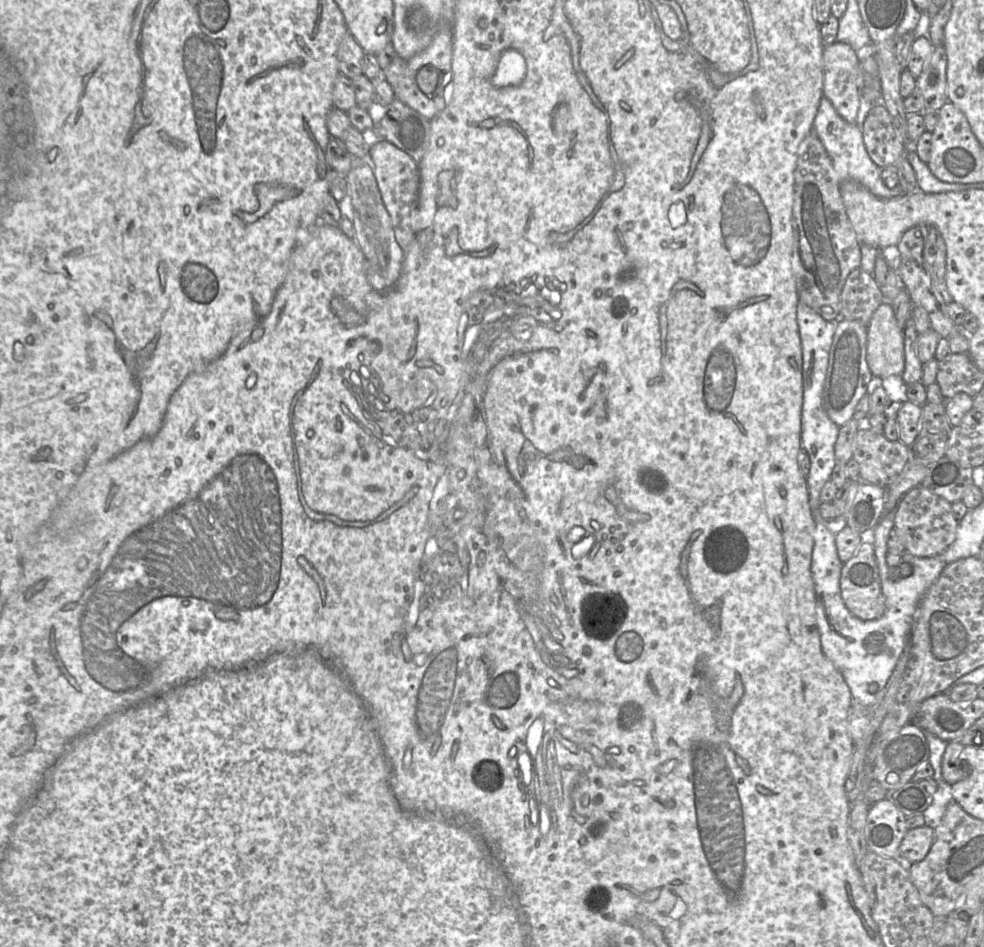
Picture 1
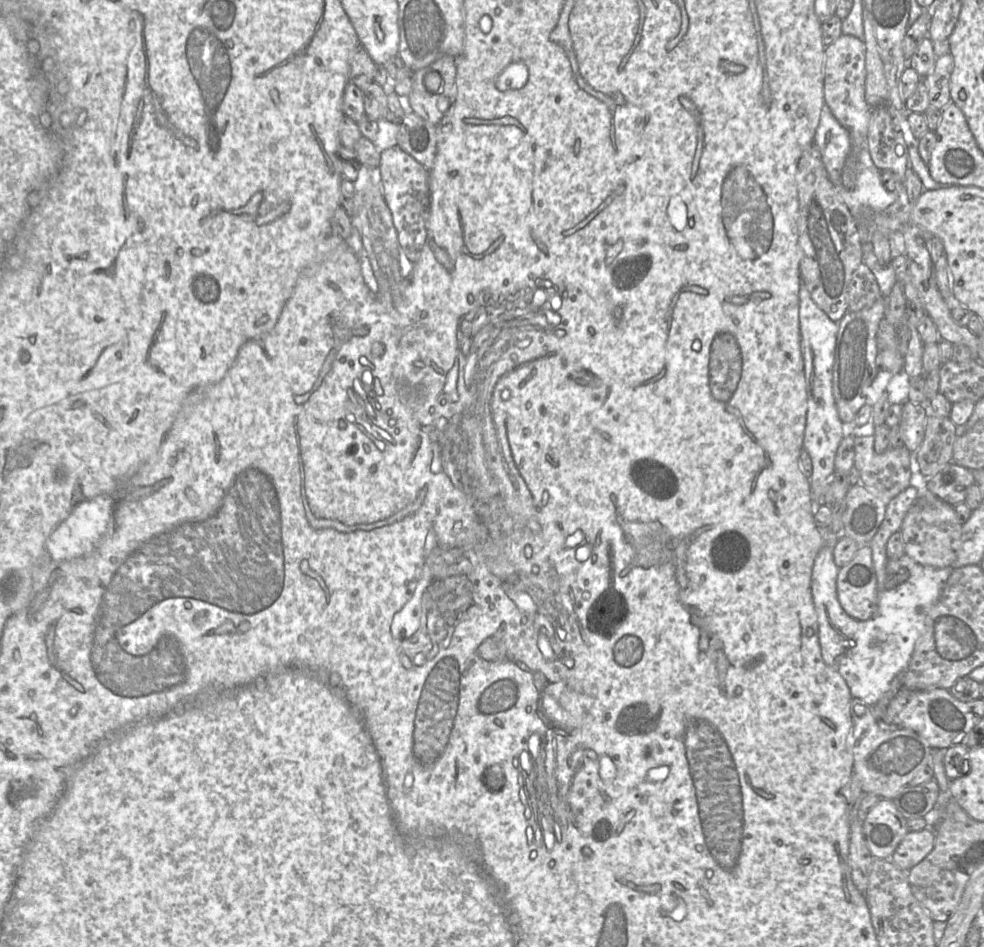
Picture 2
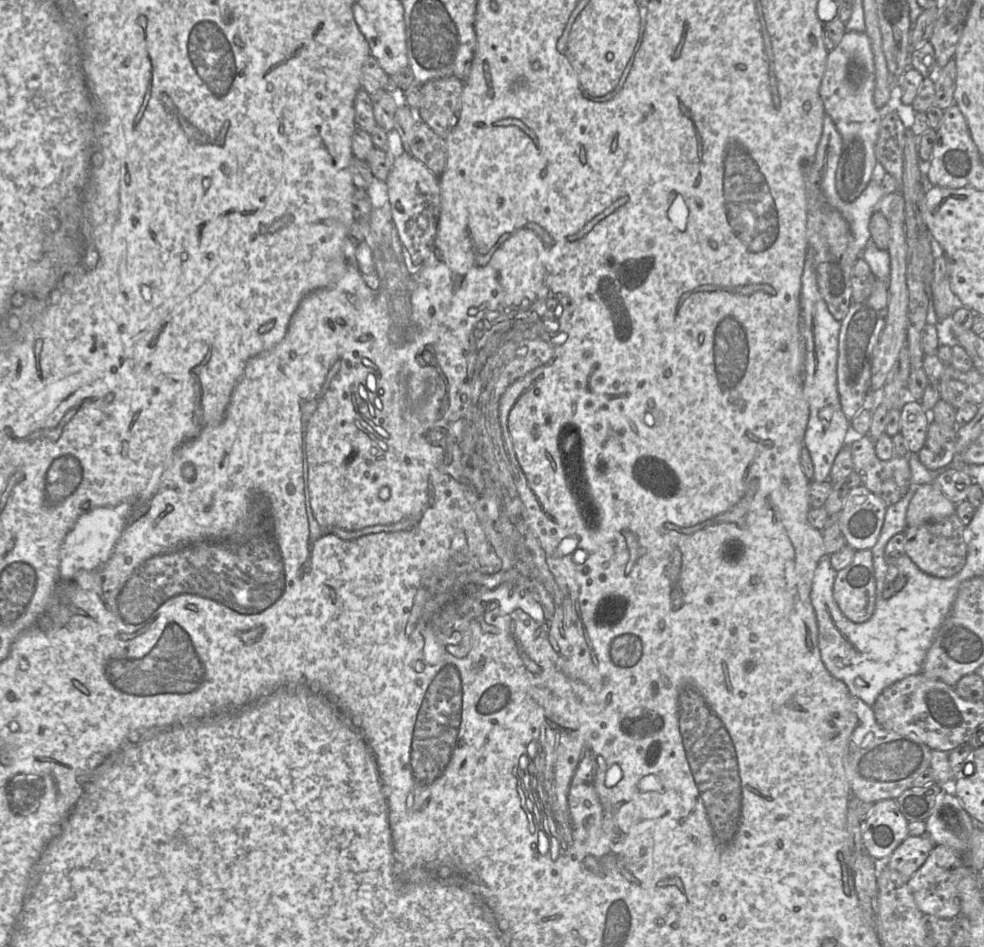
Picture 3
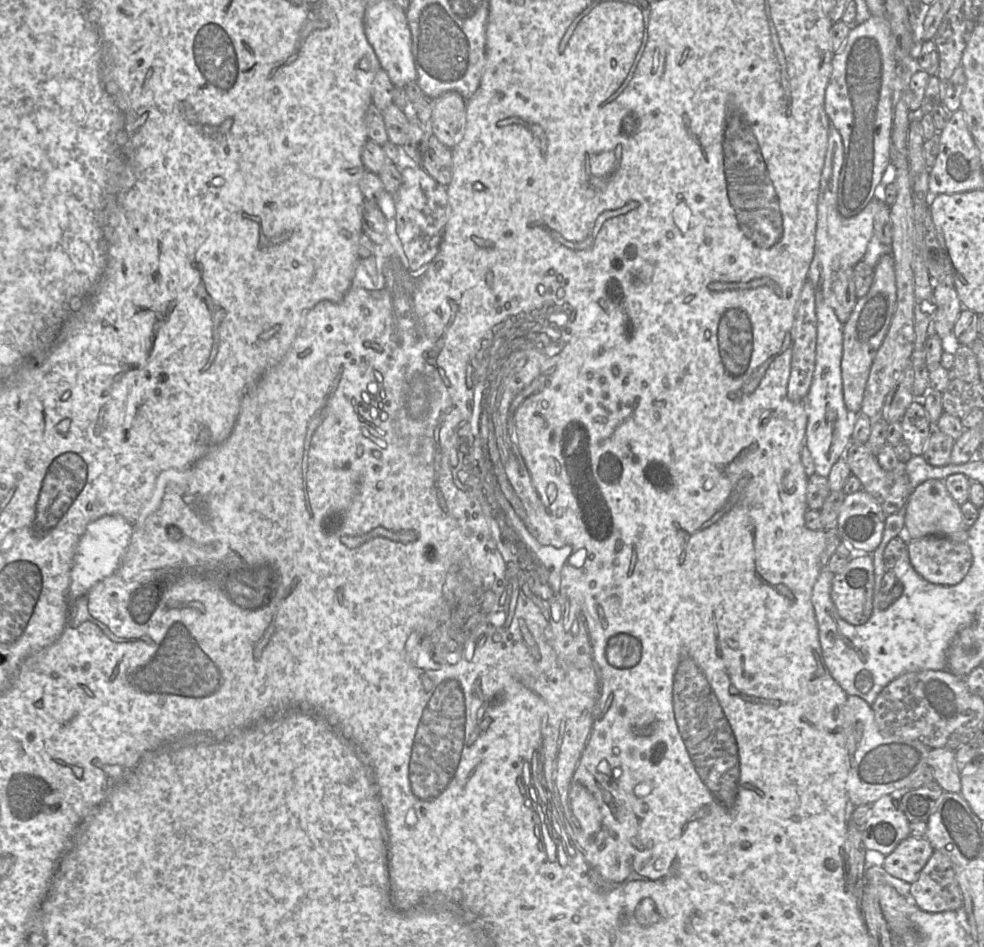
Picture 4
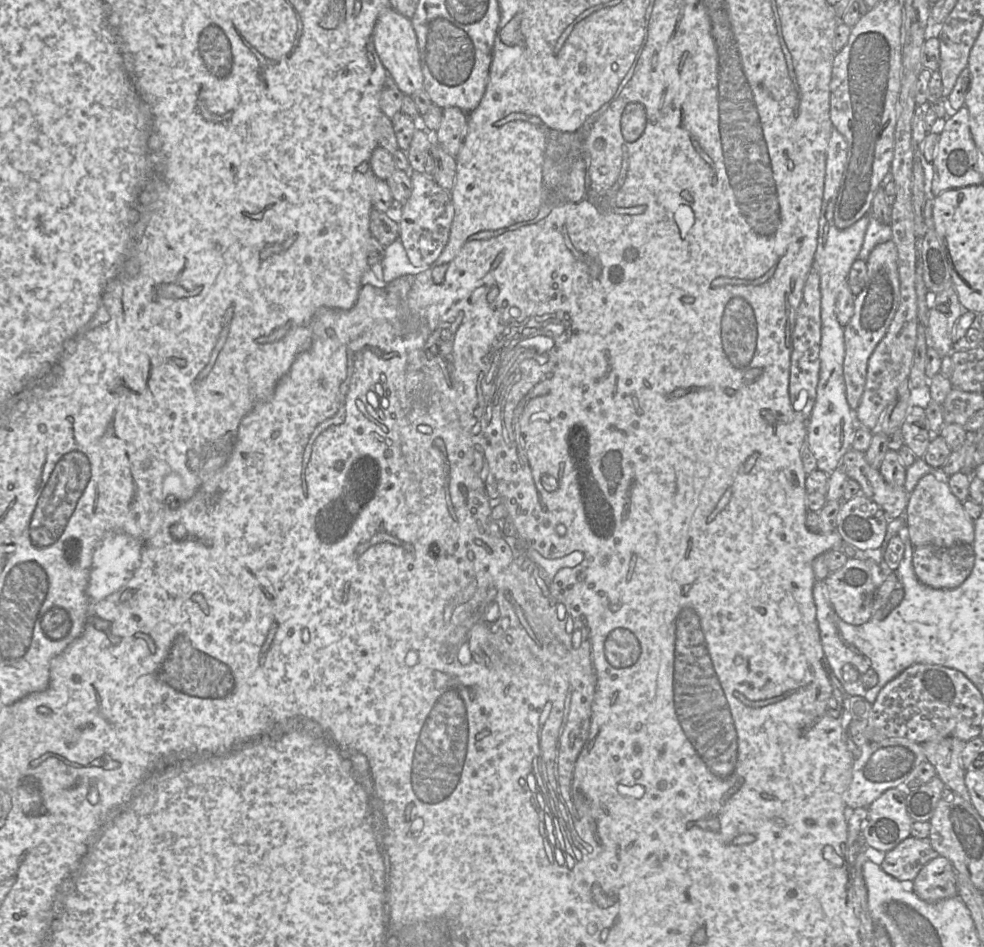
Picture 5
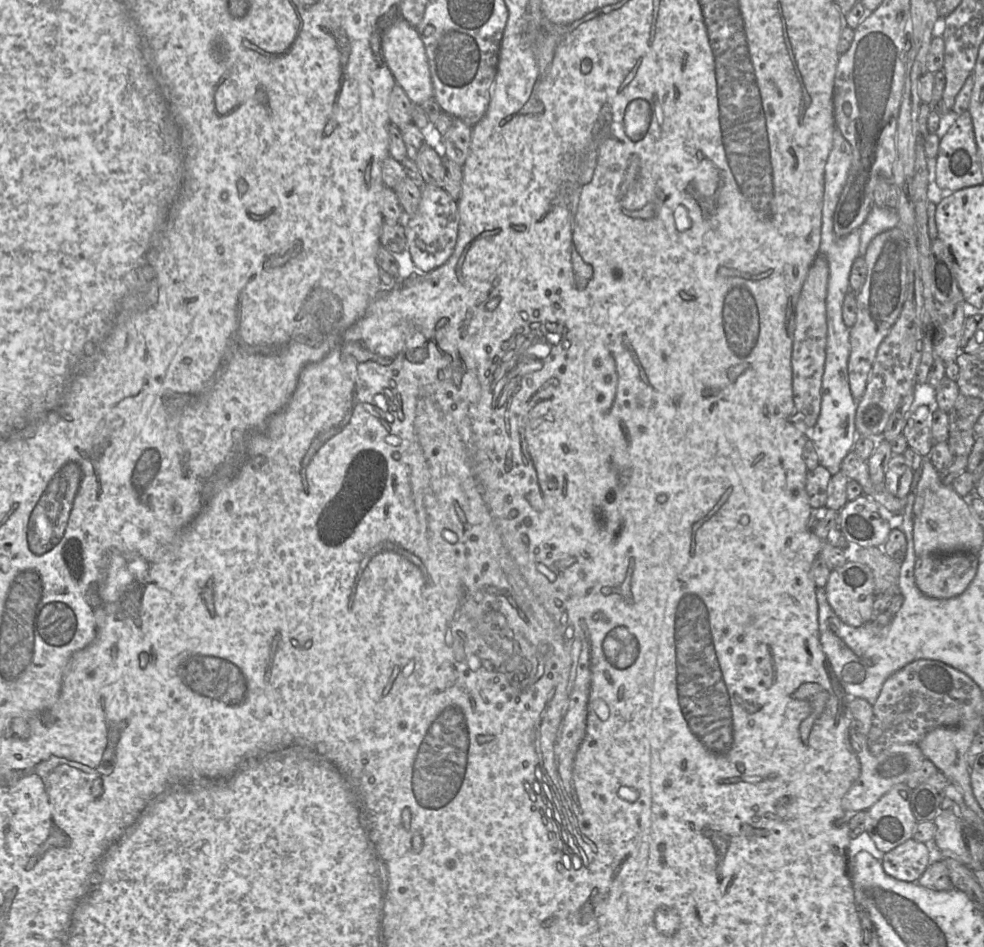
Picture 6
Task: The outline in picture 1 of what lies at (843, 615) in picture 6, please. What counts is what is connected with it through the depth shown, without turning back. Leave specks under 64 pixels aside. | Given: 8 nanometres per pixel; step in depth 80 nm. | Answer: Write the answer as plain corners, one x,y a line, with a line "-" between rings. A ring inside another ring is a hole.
863,537
857,552
842,566
840,592
847,609
858,619
874,620
885,612
873,543

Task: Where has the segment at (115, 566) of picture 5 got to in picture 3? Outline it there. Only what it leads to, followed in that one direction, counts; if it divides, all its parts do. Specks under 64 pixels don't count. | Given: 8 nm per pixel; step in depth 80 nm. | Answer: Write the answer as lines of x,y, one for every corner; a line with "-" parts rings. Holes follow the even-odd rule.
128,505
100,507
78,518
60,548
60,577
71,579
81,570
94,570
111,556
127,522

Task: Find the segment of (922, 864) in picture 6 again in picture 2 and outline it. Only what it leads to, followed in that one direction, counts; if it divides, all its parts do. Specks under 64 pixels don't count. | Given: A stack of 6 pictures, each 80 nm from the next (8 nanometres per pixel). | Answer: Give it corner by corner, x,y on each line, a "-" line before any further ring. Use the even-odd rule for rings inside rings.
929,828
909,831
891,856
891,861
904,871
919,864
934,848
935,832

